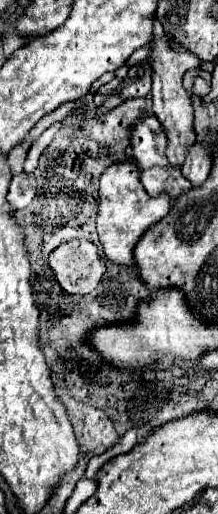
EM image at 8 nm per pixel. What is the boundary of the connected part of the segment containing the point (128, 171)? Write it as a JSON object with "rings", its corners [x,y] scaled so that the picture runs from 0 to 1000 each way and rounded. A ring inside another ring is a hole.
{"rings":[[[606,309],[523,313],[459,344],[459,407],[440,426],[440,446],[477,477],[486,500],[550,516],[606,516],[606,484],[624,481],[624,469],[688,438],[725,434],[725,426],[743,426],[771,411],[780,379],[743,375],[688,383],[642,356],[642,329],[606,317]]]}

